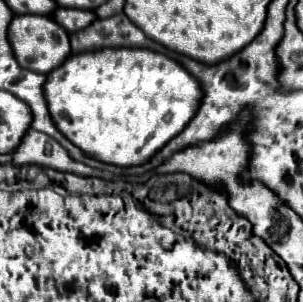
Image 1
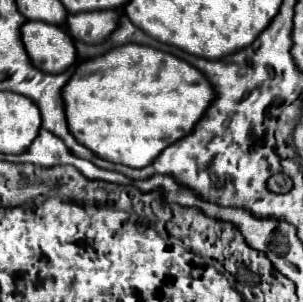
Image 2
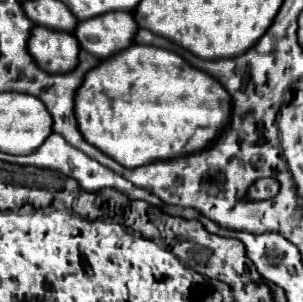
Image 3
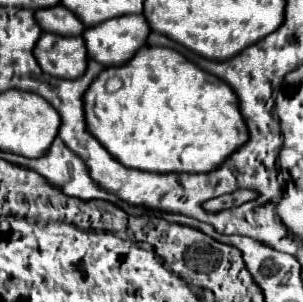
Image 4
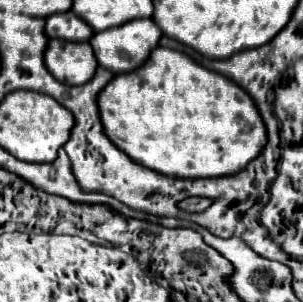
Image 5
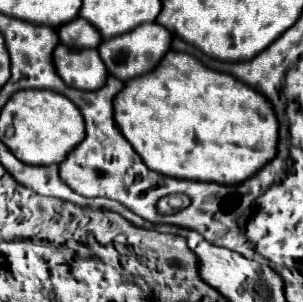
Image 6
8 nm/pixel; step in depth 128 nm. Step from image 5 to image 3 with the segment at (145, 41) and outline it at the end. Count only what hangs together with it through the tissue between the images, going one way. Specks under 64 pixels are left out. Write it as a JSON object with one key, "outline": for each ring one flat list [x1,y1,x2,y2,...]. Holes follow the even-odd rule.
{"outline":[[108,12,108,16,80,22,74,36,86,52,98,60,106,60,128,48,134,42,136,32,138,24,132,12]]}

